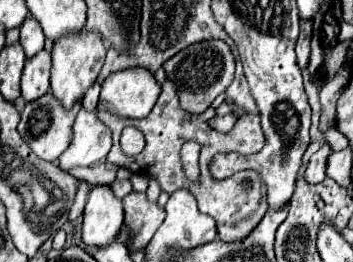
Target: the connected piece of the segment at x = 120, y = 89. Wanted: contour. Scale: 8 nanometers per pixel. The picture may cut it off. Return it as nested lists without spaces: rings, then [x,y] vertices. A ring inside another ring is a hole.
[[[131,67],[115,71],[101,85],[97,109],[129,119],[139,119],[153,109],[159,89],[161,87],[153,73],[147,69]]]

